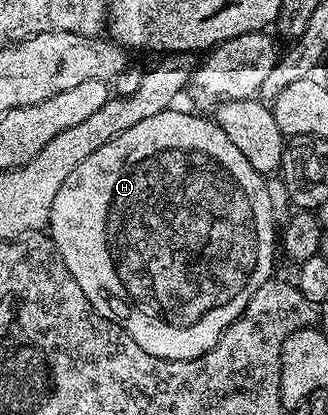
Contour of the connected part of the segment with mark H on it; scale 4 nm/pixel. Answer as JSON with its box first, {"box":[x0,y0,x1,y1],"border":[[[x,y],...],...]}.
{"box":[47,107,278,361],"border":[[[179,107],[150,115],[150,119],[142,119],[142,123],[130,127],[130,131],[122,131],[117,137],[112,137],[110,143],[98,147],[94,155],[82,159],[82,163],[70,171],[70,179],[62,183],[58,196],[54,198],[47,228],[70,275],[78,279],[78,287],[86,291],[86,299],[90,299],[92,306],[106,319],[125,329],[130,339],[142,347],[142,351],[175,361],[200,357],[216,346],[226,327],[237,321],[250,299],[254,299],[254,291],[258,291],[258,287],[273,276],[272,264],[276,261],[276,253],[278,257],[278,218],[270,207],[265,178],[254,171],[250,163],[246,163],[246,155],[242,155],[242,151],[230,143],[230,135],[226,135],[215,120],[208,118],[207,121],[196,113],[183,113]]]}

